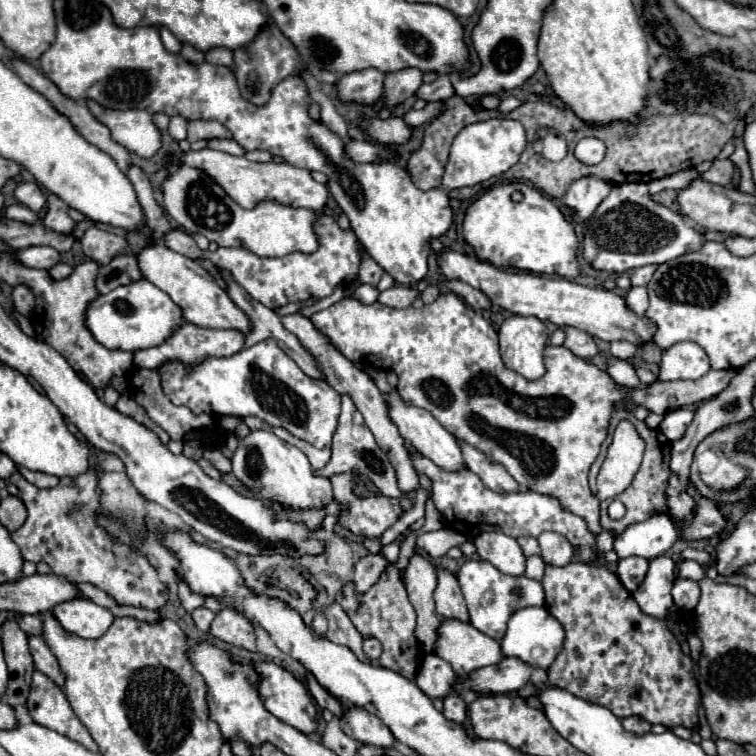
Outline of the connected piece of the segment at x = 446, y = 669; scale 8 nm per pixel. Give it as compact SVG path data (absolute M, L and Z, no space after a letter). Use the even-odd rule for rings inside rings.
M426 654L416 684L430 698L444 698L450 694L450 682L454 682L454 678L456 674L446 660L438 658L436 654Z

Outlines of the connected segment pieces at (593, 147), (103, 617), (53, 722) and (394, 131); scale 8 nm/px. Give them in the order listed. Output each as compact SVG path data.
M582 138L574 150L574 156L586 164L586 166L594 166L598 162L602 162L604 158L604 152L606 152L606 146L602 140L598 138Z
M86 598L60 602L54 606L52 614L64 630L80 638L100 638L114 622L114 616L108 608L102 608Z
M36 670L32 676L32 690L28 694L26 706L34 722L68 736L70 740L86 746L88 750L98 752L96 742L92 740L86 726L72 712L62 688L56 686L40 670Z
M390 116L388 120L366 120L364 128L374 140L378 140L384 146L398 146L410 138L410 128L398 116Z

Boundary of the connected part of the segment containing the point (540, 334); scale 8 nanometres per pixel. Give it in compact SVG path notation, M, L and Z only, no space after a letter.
M514 314L502 322L498 334L504 364L528 380L542 378L546 372L542 350L548 344L544 322L534 316Z

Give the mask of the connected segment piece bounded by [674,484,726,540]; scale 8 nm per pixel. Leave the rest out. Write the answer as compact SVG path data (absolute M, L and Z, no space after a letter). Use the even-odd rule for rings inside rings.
M690 484L690 494L694 494L698 508L694 512L694 518L690 522L676 522L674 524L680 528L680 534L686 536L688 540L700 540L700 538L714 538L726 528L724 516L718 512L718 508L708 500L698 496L696 488Z

